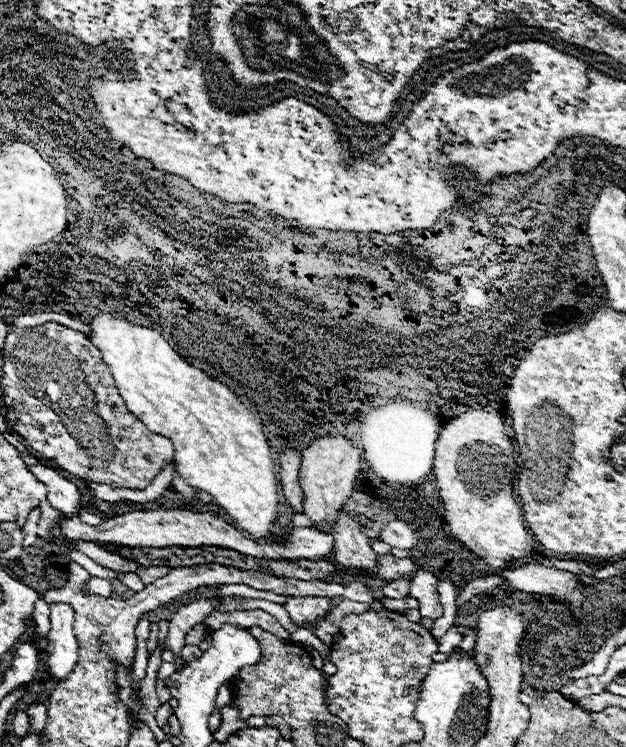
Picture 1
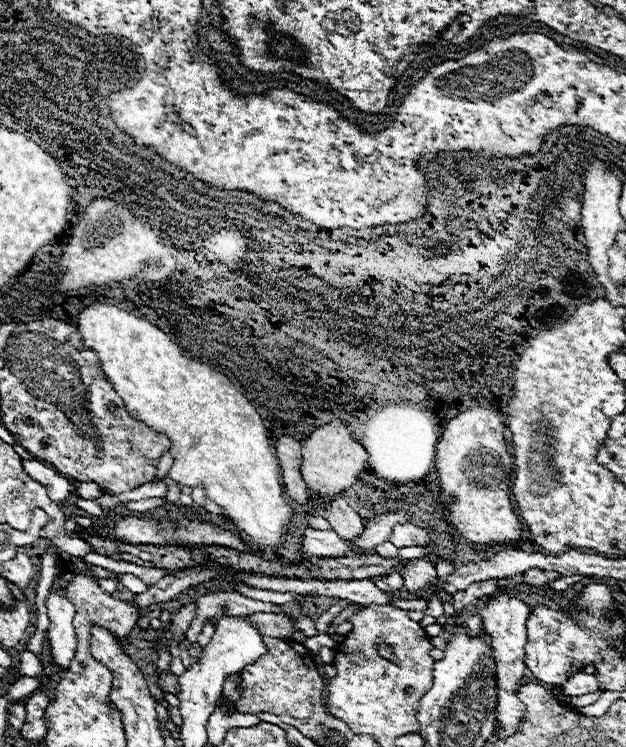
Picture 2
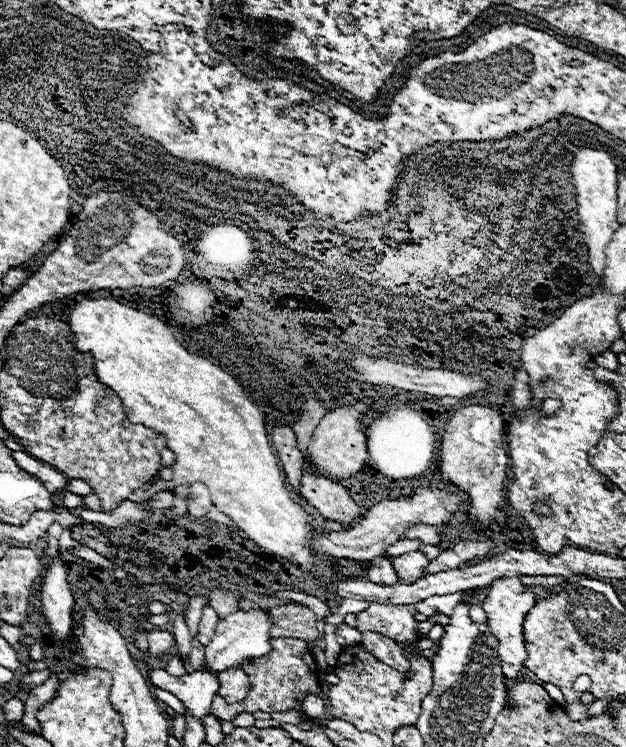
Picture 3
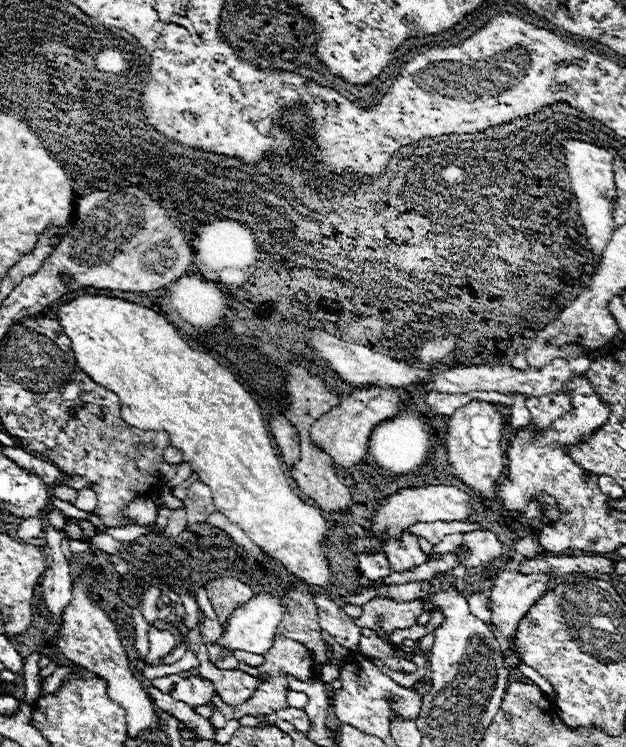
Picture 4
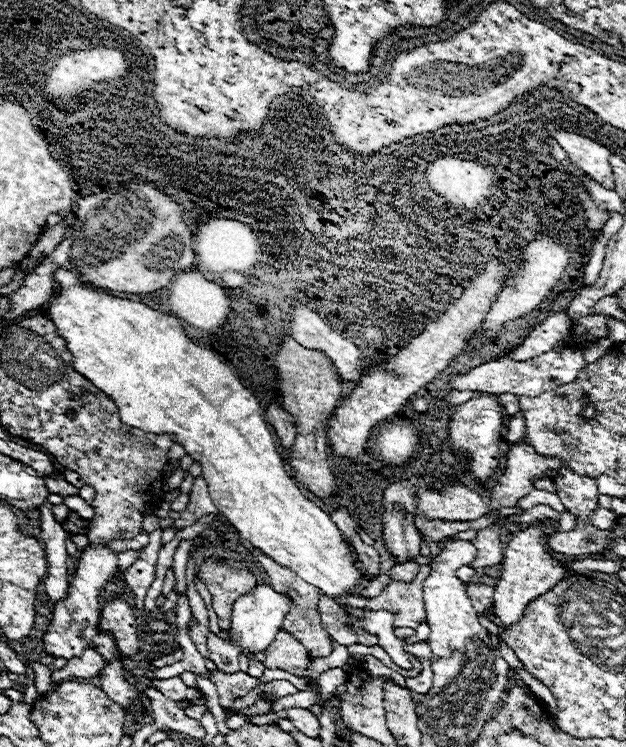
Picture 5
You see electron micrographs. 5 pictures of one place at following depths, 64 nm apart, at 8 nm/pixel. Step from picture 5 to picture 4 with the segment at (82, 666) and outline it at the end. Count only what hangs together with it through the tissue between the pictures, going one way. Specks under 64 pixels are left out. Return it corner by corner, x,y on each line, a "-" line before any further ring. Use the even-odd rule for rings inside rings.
58,666
58,668
54,670
54,674
50,674
50,676
44,680
44,684
42,684
42,694
40,694
40,696
46,696
46,694
56,692
56,690
62,686
66,674
78,674
78,672
80,672
80,670
74,668
74,666

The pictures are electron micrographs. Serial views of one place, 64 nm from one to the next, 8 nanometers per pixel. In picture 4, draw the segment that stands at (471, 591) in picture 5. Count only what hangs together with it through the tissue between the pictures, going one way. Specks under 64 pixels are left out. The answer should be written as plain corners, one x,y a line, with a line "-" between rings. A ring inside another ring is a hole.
474,592
472,596
468,596
470,602
470,612
476,618
482,618
484,622
490,622
490,604
488,604
488,592

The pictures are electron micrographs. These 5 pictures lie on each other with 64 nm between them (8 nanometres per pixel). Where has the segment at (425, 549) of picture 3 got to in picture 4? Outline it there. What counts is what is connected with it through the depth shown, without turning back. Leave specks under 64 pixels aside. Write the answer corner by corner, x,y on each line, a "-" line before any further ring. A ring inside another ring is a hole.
462,533
446,535
437,545
433,546
430,554
451,552
453,548
462,544
463,536
464,534

